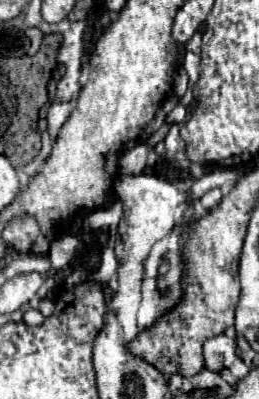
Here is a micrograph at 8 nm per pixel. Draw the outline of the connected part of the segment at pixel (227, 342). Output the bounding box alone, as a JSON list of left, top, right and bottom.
[203,334,237,372]

